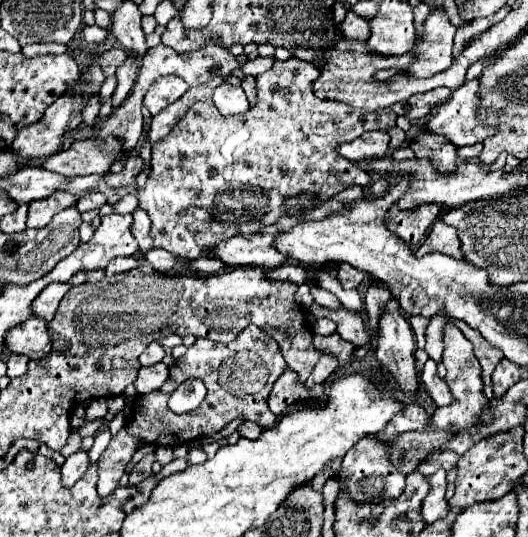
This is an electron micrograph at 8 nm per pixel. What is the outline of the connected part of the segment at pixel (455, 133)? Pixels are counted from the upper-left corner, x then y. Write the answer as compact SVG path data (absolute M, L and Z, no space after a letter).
M478 79L466 81L424 121L420 131L444 135L456 147L474 145L484 135L492 135L492 127L480 127L476 123L476 103L480 103Z

